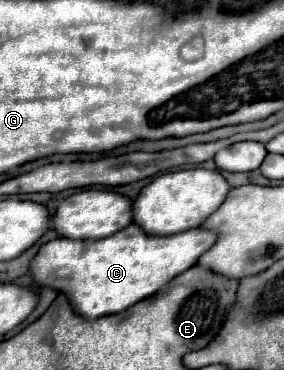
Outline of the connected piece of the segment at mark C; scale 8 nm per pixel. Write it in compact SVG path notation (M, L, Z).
M132 223L126 229L104 239L54 239L40 247L30 269L38 285L54 287L68 295L72 309L96 319L122 313L134 303L162 291L176 275L184 273L216 243L218 233L196 227L176 235L150 235Z

